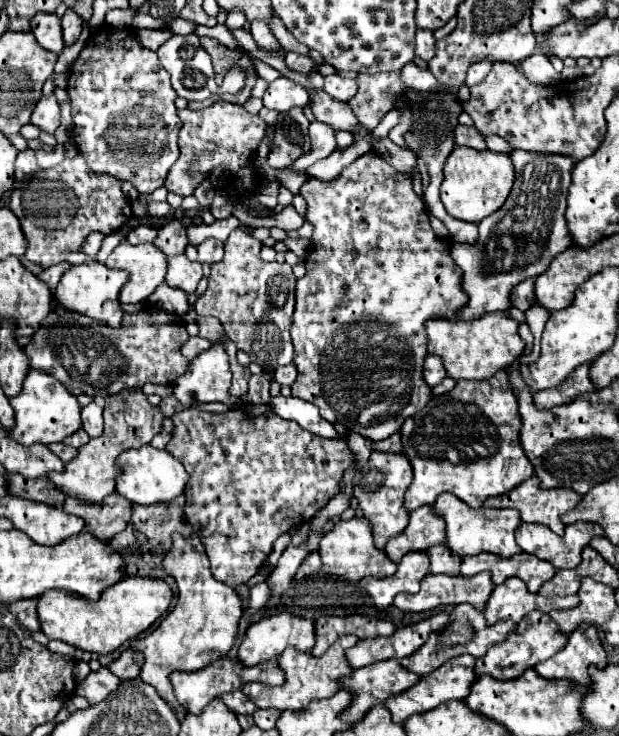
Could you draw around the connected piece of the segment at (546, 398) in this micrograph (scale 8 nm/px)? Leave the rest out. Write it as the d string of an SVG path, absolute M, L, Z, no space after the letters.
M584 363L582 367L574 369L574 371L570 373L570 377L566 379L566 383L562 383L560 387L534 393L534 405L536 405L538 409L552 409L552 407L556 407L556 405L566 405L566 403L570 403L570 401L576 399L580 393L596 391L596 387L594 387L592 381L590 381L588 369L590 369L590 365Z

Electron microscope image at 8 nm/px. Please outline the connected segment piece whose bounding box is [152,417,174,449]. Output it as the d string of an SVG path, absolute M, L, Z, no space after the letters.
M164 419L164 427L162 427L162 433L158 433L154 439L152 439L152 445L156 447L156 449L166 449L166 445L168 445L168 441L172 439L172 429L174 429L174 423L172 423L172 419Z

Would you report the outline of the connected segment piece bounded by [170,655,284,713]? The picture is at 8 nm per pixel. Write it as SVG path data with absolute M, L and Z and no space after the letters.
M220 657L214 663L208 663L206 667L192 671L192 673L172 673L170 675L172 687L174 687L174 695L178 699L178 703L188 707L188 713L200 713L214 697L220 697L222 693L234 691L244 687L250 681L260 681L266 683L270 687L274 685L282 685L284 683L284 671L278 667L278 661L266 661L266 663L258 663L258 667L242 667L242 663L238 663L238 659L230 659L230 657Z

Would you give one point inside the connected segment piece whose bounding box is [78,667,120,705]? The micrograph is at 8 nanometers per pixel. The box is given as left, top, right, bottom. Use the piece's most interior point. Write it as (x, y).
(97, 686)

